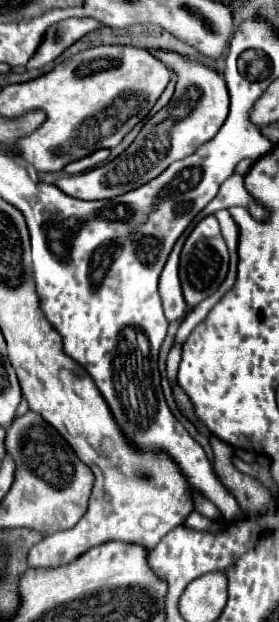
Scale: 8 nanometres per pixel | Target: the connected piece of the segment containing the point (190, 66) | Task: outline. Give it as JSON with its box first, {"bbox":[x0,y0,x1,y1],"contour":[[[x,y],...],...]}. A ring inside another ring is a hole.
{"bbox":[56,48,230,200],"contour":[[[158,48],[150,52],[160,62],[164,62],[170,68],[170,72],[174,72],[178,78],[172,100],[142,126],[136,140],[116,160],[108,162],[106,166],[102,164],[98,168],[92,168],[78,176],[60,178],[56,186],[68,196],[74,196],[80,200],[106,200],[106,198],[116,198],[120,194],[126,194],[146,184],[148,180],[156,178],[174,160],[180,160],[192,154],[200,144],[210,140],[218,132],[218,128],[224,124],[228,116],[230,98],[228,98],[226,82],[216,70],[180,52],[158,50]]]}

